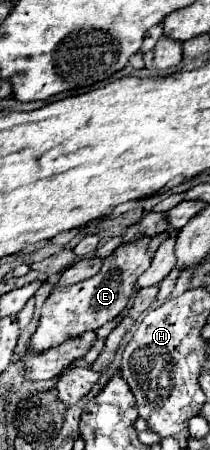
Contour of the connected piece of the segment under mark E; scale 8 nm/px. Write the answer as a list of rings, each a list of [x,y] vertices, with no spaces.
[[[138,239],[124,243],[114,255],[104,259],[104,267],[88,281],[80,281],[68,287],[56,287],[42,305],[40,323],[32,335],[28,347],[34,353],[48,351],[62,345],[66,339],[80,337],[86,331],[96,331],[104,323],[116,319],[128,305],[130,297],[136,293],[136,279],[148,269],[152,257],[148,251],[148,239]]]

